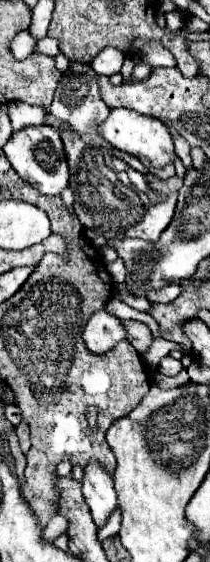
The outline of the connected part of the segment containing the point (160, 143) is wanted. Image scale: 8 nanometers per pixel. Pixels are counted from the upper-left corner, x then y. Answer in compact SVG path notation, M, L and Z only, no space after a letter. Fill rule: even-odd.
M112 108L110 116L102 122L102 126L98 126L98 132L102 132L102 138L106 142L110 142L114 148L118 148L126 154L132 154L136 158L140 158L140 156L148 158L154 168L162 168L176 158L172 136L170 136L168 128L160 120L142 116L130 108Z

